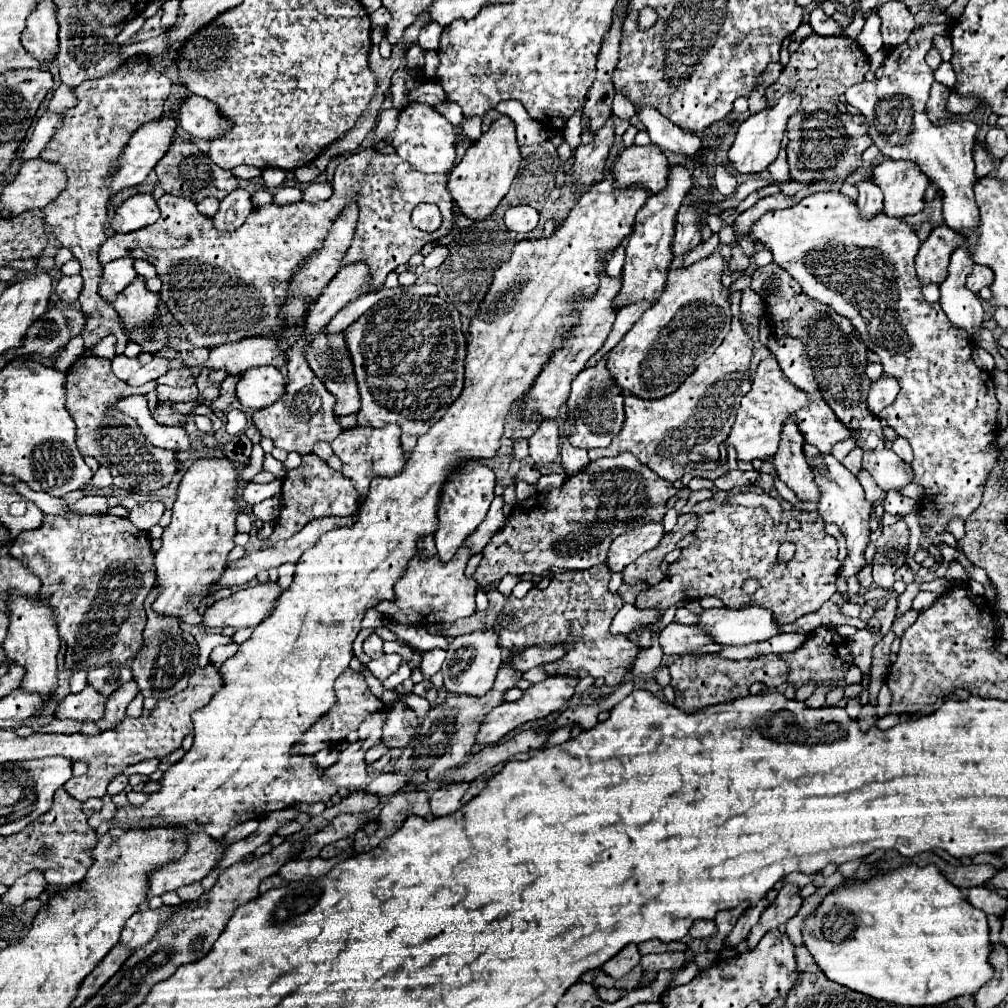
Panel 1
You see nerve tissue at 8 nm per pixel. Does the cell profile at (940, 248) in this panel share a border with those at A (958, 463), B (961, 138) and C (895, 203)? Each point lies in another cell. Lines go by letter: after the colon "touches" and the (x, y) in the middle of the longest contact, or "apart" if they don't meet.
A: touches (915, 264)
B: touches (955, 230)
C: apart

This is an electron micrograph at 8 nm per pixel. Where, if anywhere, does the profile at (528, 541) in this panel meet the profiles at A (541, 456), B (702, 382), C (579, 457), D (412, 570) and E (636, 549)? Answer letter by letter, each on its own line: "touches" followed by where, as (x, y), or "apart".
A: apart
B: touches (638, 461)
C: touches (580, 470)
D: touches (476, 582)
E: touches (628, 530)

